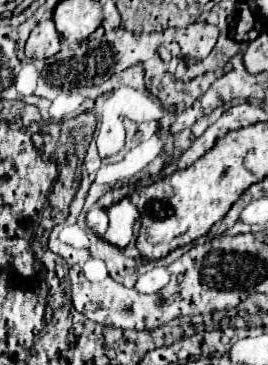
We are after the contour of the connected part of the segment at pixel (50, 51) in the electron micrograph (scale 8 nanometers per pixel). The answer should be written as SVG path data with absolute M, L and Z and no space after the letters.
M42 20L32 30L28 42L26 42L26 56L36 60L46 60L54 56L60 50L60 36L54 28L52 20Z

